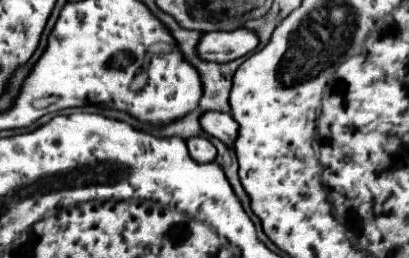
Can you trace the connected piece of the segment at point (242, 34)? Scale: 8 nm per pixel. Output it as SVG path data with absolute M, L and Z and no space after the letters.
M238 28L232 32L206 32L198 42L198 56L206 62L232 62L250 54L258 46L254 32Z

